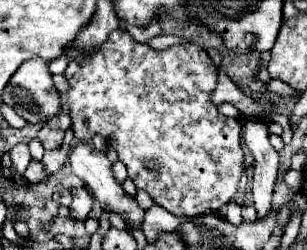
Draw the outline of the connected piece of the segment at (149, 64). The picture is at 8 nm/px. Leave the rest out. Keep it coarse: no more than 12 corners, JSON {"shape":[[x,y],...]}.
{"shape":[[117,28],[69,78],[103,136],[175,216],[227,204],[241,122],[209,102],[197,44]]}

